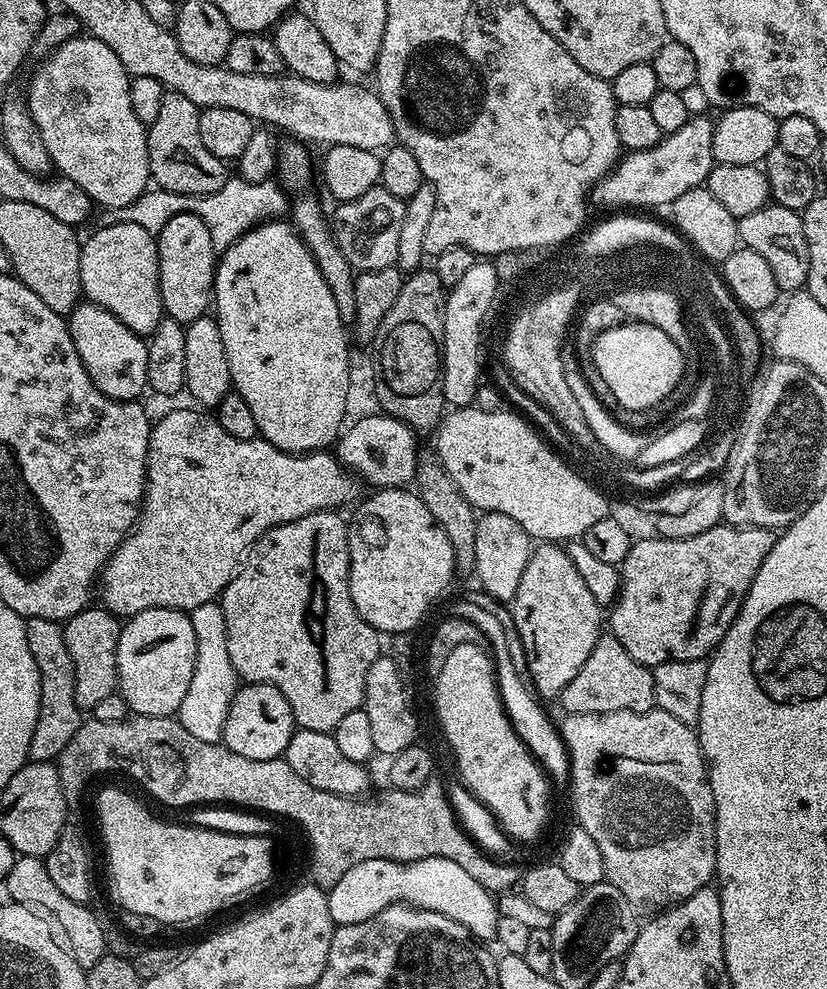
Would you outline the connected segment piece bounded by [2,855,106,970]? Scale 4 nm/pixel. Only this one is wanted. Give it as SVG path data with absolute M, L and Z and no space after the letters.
M17 855L10 874L2 882L2 888L8 891L7 899L11 903L21 904L23 908L29 908L51 921L59 933L60 947L70 954L70 958L74 958L74 962L78 962L80 968L93 968L106 954L104 928L99 918L91 912L93 909L87 904L74 902L74 898L66 898L66 894L58 890L58 885L50 879L47 863L41 857Z

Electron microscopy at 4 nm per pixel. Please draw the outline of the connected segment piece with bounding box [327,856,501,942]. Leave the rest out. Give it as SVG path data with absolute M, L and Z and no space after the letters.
M437 856L411 860L408 864L382 858L363 860L350 866L327 893L330 918L336 926L366 922L366 918L374 918L374 914L386 910L391 904L412 904L415 908L434 910L446 914L446 918L454 918L454 922L466 926L468 933L477 940L488 942L495 937L496 923L501 915L493 893L478 886L458 862Z

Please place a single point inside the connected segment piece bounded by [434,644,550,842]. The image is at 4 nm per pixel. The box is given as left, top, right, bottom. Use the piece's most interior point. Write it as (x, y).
(498, 769)

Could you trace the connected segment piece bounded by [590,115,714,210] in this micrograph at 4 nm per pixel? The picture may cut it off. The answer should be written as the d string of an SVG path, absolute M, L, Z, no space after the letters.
M693 115L682 130L665 135L658 146L641 152L628 152L616 167L595 184L590 193L593 205L601 204L608 210L644 210L671 206L686 190L699 188L707 181L713 166L713 121Z

